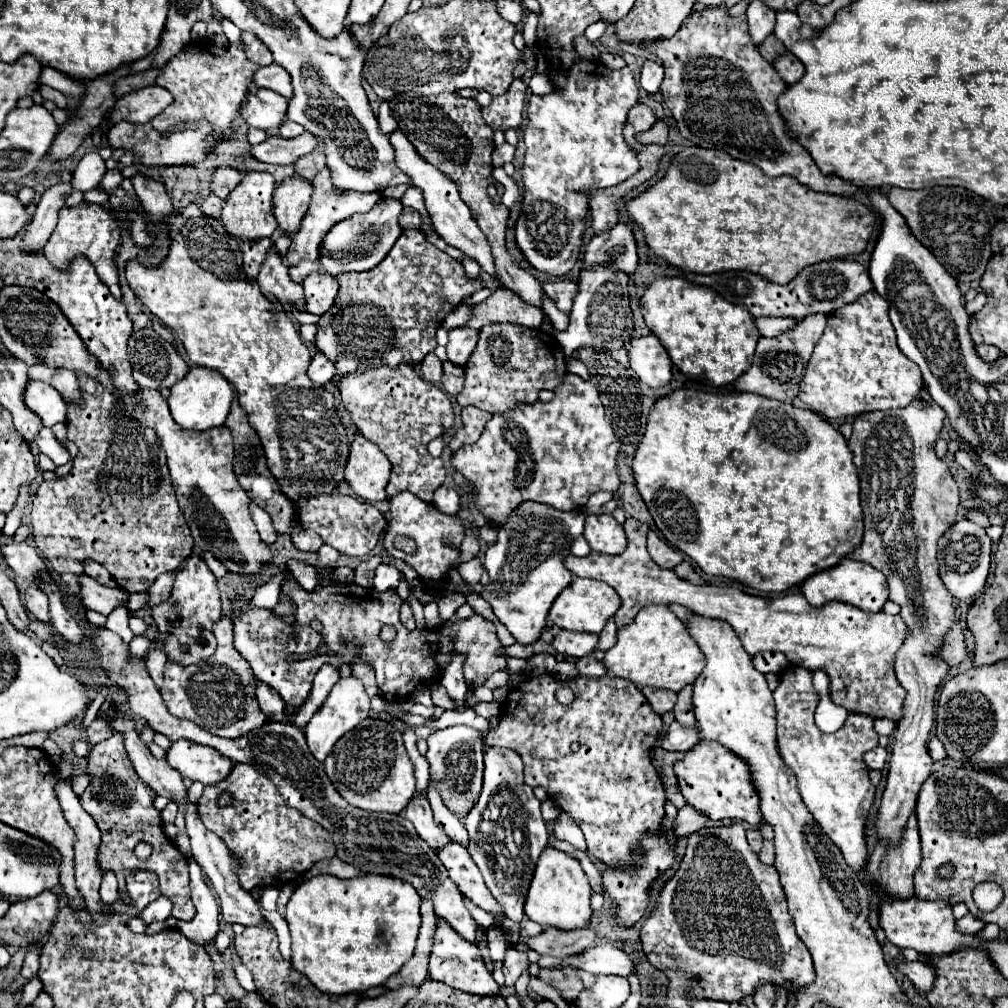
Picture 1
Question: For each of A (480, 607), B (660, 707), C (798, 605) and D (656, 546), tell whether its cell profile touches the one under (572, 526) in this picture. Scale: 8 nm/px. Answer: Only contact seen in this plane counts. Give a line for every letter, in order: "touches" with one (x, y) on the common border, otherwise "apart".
A: touches (489, 604)
B: apart
C: touches (566, 567)
D: apart

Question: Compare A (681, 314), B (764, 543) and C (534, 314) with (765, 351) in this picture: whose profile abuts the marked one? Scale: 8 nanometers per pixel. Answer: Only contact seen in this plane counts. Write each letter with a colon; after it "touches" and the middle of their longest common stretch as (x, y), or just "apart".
A: touches (751, 362)
B: touches (777, 399)
C: apart

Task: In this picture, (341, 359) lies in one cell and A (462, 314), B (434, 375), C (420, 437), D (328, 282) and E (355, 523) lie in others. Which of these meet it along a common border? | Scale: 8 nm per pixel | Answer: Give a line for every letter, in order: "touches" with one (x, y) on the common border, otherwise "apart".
A: touches (448, 314)
B: touches (424, 357)
C: touches (377, 366)
D: touches (334, 300)
E: apart

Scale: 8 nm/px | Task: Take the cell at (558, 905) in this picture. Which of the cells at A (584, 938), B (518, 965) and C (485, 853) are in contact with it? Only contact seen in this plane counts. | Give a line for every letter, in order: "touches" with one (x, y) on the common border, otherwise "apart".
A: touches (567, 930)
B: apart
C: touches (531, 879)

